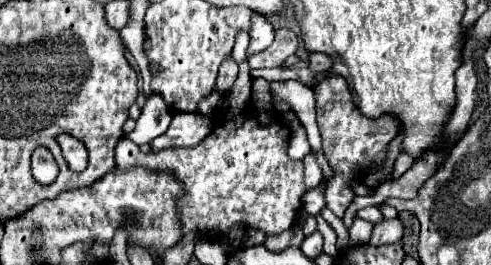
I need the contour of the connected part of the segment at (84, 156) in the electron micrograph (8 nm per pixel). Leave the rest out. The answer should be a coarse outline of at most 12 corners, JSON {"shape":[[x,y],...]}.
{"shape":[[68,132],[56,136],[69,168],[82,172],[88,152]]}

